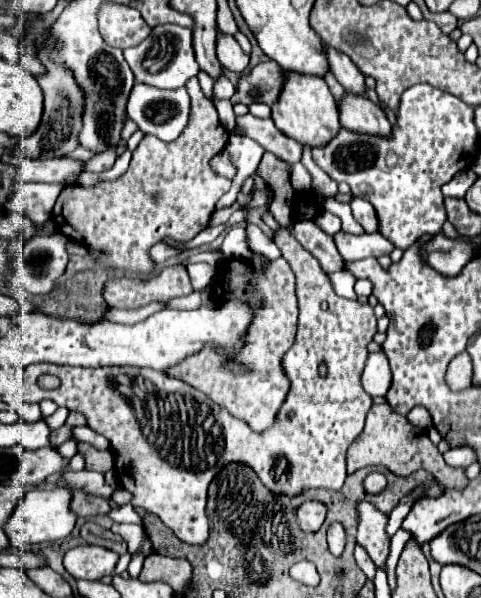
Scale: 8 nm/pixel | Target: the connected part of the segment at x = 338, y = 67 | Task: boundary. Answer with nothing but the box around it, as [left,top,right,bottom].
[324,44,366,94]

